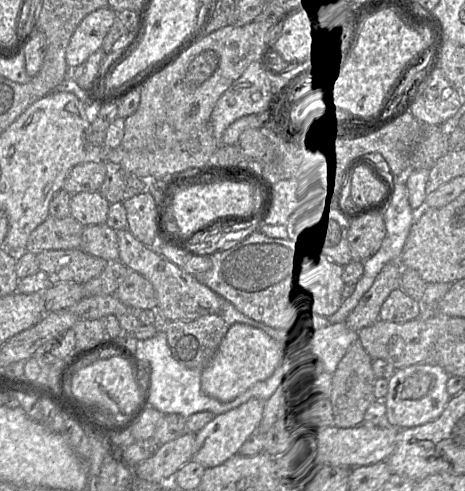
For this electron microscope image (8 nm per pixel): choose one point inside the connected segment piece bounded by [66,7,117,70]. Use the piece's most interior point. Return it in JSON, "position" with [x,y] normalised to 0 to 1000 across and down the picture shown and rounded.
{"position":[189,75]}

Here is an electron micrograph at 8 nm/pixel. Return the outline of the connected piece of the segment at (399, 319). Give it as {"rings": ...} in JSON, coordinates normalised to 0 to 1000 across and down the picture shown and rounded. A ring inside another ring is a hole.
{"rings":[[[849,589],[824,617],[813,654],[865,660],[899,648],[903,640],[905,617]]]}

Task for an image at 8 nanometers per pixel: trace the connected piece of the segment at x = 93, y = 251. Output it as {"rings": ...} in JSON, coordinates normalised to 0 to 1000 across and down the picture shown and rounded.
{"rings":[[[228,456],[185,460],[170,507],[230,534],[252,532],[256,530],[252,470]]]}

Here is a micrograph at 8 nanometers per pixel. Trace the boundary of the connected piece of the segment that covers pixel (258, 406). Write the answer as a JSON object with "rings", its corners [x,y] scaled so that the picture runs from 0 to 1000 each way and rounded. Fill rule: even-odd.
{"rings":[[[540,811],[520,825],[467,845],[419,886],[419,925],[413,937],[456,953],[510,925],[540,884],[559,868],[570,817]]]}

